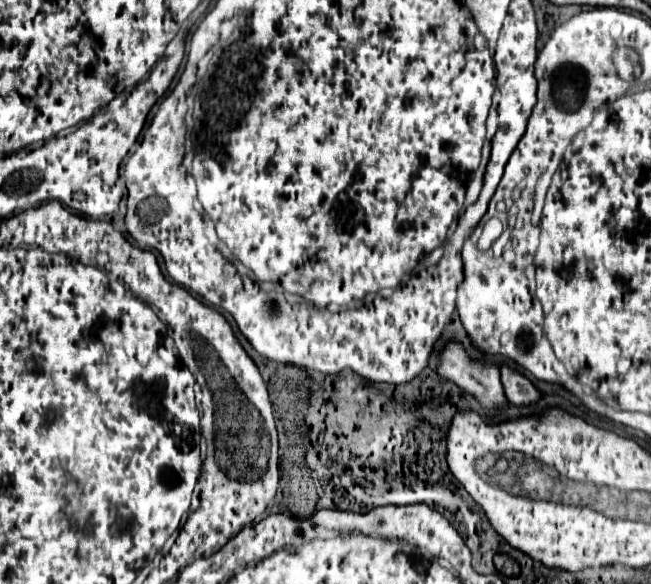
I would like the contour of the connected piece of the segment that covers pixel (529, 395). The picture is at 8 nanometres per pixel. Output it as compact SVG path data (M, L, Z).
M502 365L500 373L502 373L504 393L506 393L510 403L514 403L514 405L528 405L528 403L538 401L538 389L530 383L528 377L524 377L522 373L514 371L508 365Z

